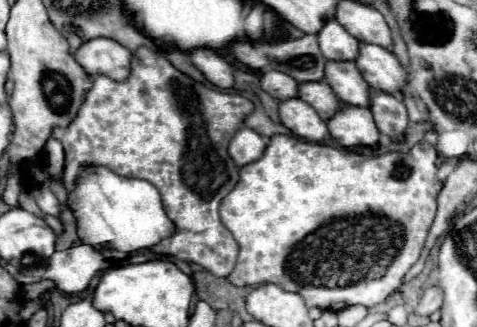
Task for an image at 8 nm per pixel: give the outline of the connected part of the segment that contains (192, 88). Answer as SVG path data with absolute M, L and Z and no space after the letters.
M146 46L134 52L132 72L128 80L114 82L102 74L94 74L90 78L92 86L86 92L86 102L82 102L76 118L68 126L56 126L52 130L52 138L60 140L66 152L64 186L68 190L72 188L78 166L82 164L102 164L120 176L152 182L162 194L168 218L176 224L176 234L162 240L156 248L152 248L152 252L200 264L214 276L226 278L232 272L238 256L238 244L218 216L220 200L236 186L238 176L238 168L228 156L226 146L228 140L236 134L236 130L242 126L244 118L252 112L252 102L242 94L208 88L206 84L188 78L186 74L176 70L164 56L156 54Z

